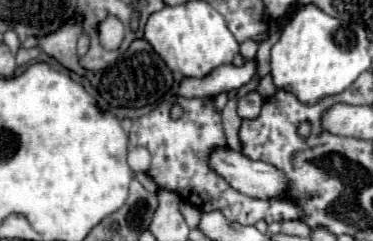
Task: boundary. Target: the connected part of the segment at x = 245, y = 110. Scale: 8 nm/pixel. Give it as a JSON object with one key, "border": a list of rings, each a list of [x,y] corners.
{"border":[[[253,91],[253,93],[245,95],[243,99],[239,99],[237,111],[239,111],[241,119],[255,119],[255,117],[259,117],[261,107],[263,107],[263,97],[257,91]]]}

